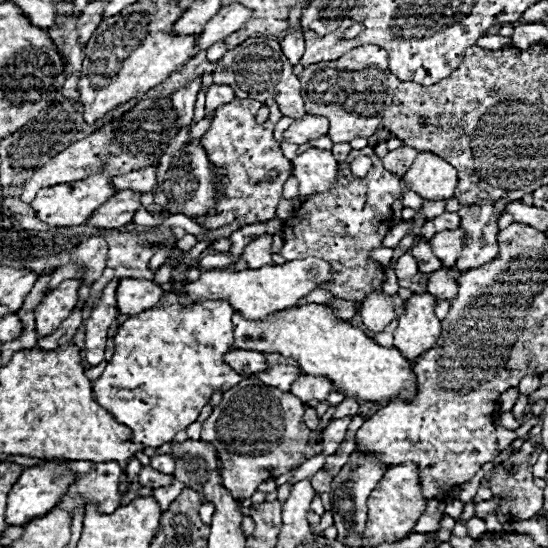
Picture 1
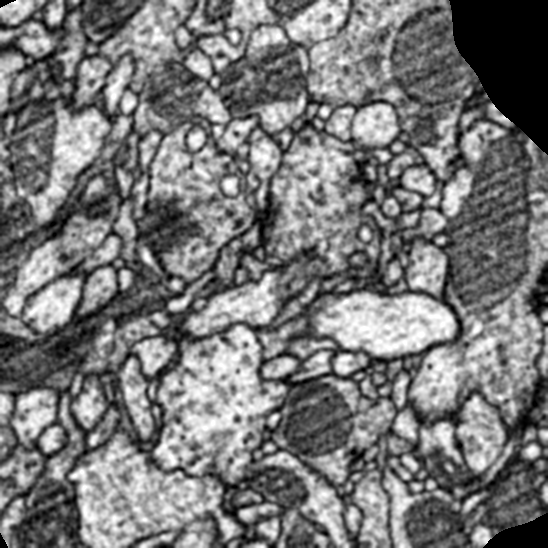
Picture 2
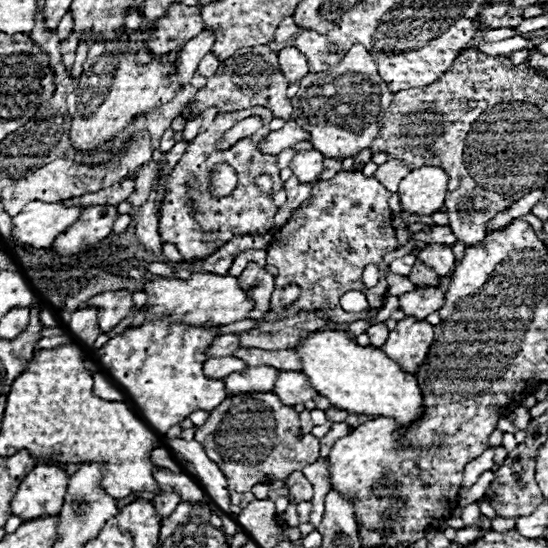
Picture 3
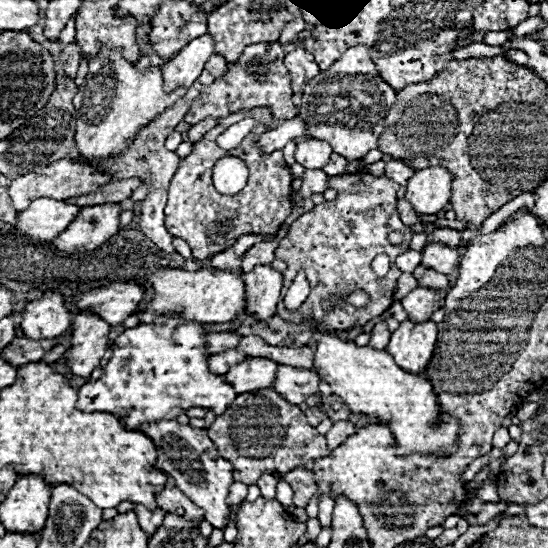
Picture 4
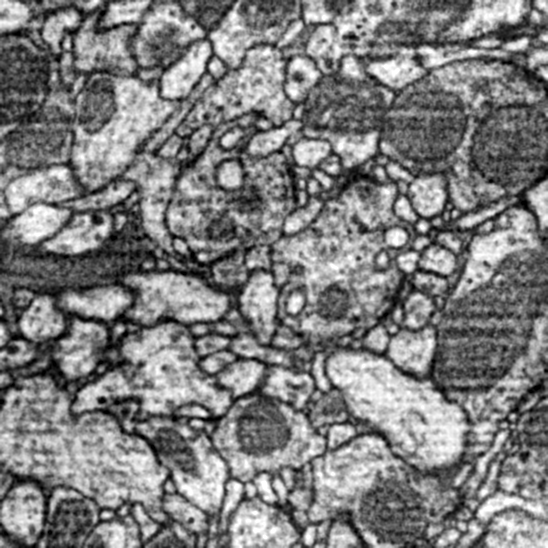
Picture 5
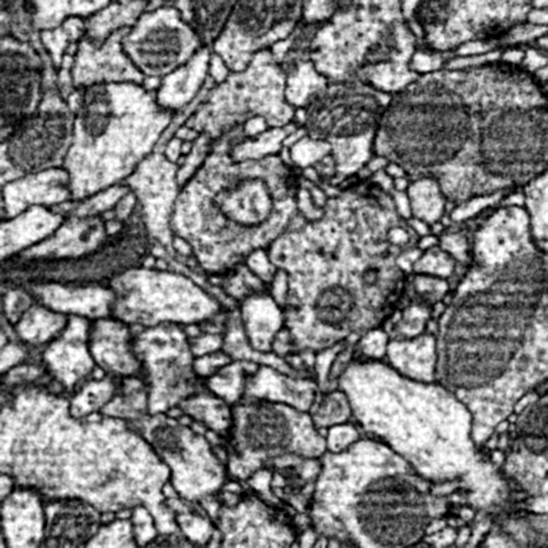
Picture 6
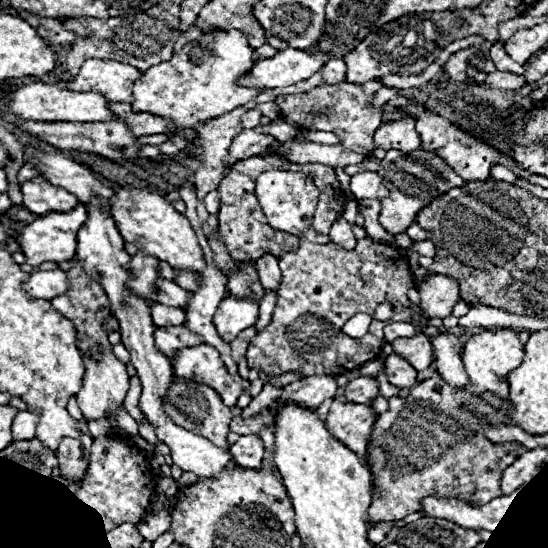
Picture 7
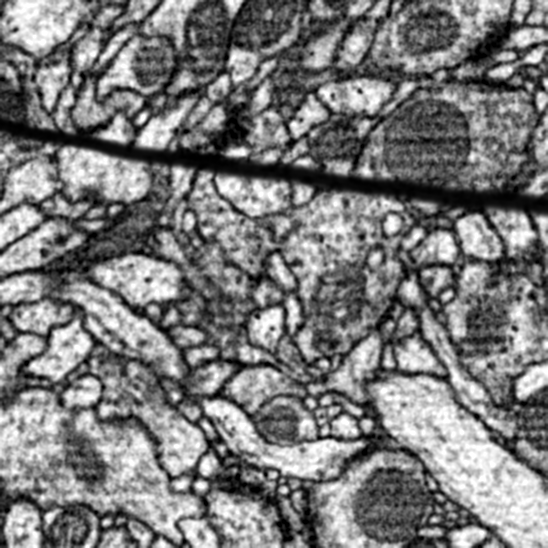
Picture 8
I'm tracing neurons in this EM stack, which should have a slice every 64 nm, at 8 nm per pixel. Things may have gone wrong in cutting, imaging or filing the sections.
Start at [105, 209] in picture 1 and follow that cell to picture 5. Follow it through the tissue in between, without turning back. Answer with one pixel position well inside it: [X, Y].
[84, 234]

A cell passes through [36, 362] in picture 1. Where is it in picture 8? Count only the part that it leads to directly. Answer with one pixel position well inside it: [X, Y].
[38, 451]

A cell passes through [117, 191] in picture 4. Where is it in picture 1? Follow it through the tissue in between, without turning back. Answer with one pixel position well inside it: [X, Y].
[143, 180]

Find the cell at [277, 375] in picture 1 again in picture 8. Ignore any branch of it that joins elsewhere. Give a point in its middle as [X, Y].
[210, 379]

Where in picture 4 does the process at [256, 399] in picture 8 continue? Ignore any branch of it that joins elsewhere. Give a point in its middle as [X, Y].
[296, 386]

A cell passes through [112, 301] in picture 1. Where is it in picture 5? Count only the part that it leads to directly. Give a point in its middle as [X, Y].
[76, 356]

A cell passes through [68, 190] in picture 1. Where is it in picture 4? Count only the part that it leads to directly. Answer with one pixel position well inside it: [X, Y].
[44, 219]

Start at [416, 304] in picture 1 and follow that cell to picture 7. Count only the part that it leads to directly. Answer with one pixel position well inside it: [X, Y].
[351, 424]

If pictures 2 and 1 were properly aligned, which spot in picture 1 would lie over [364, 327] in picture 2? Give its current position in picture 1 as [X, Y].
[333, 360]

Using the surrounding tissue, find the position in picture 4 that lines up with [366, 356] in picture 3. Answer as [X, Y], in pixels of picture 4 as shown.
[370, 353]

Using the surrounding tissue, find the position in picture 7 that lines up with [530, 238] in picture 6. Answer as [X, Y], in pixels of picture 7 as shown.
[511, 377]

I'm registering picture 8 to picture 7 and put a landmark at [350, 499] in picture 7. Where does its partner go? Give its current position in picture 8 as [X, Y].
[457, 419]

